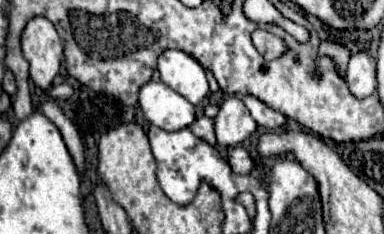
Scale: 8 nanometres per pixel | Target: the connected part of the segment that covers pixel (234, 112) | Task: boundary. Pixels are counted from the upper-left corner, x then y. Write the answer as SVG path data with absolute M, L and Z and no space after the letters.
M228 96L222 100L218 114L214 116L214 132L218 146L236 146L246 140L256 130L248 108L238 96Z

